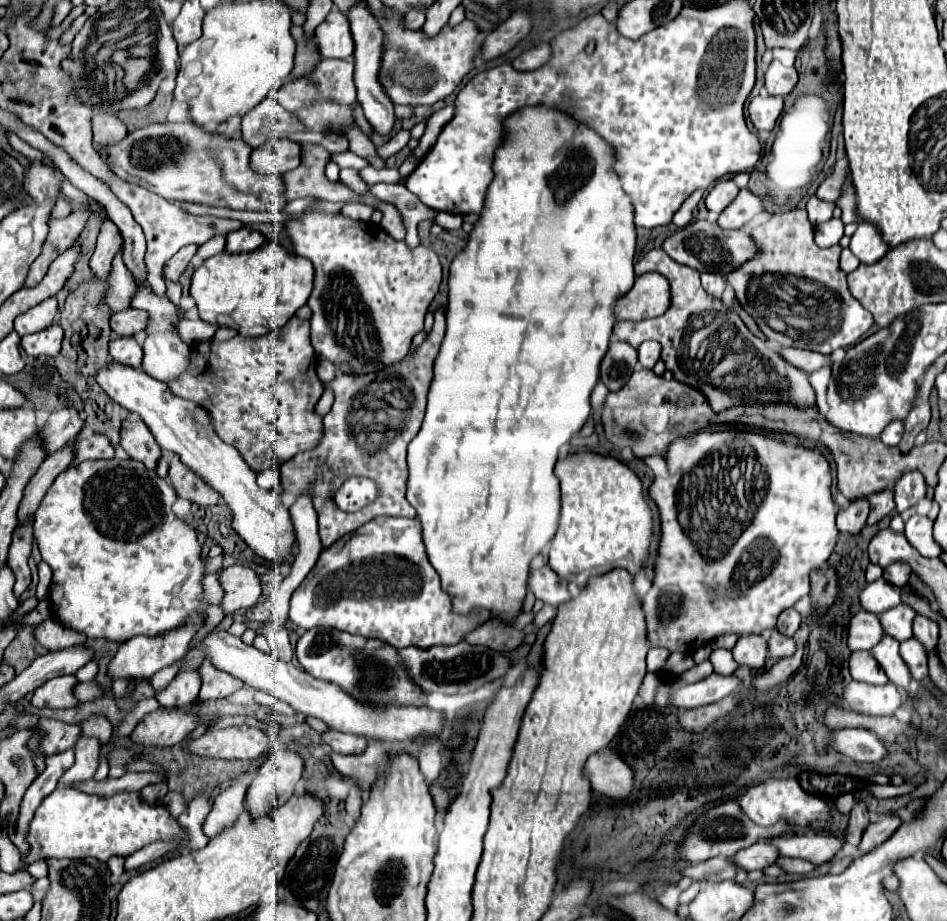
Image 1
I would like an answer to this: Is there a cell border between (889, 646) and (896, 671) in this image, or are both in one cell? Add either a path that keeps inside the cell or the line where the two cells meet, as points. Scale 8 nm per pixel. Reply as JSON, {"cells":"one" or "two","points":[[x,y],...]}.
{"cells":"one","points":[[894,658]]}

